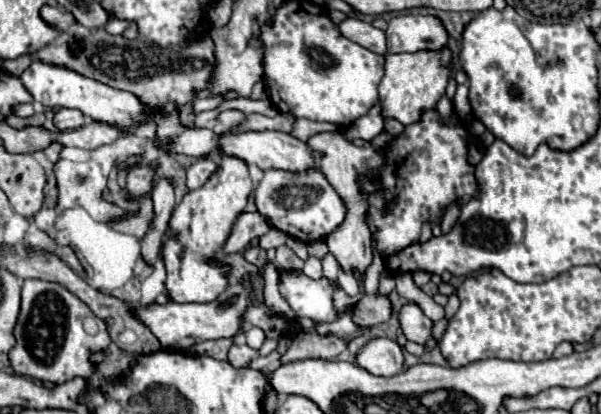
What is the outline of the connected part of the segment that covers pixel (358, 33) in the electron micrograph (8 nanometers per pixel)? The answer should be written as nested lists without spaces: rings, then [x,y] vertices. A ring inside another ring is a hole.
[[[348,17],[342,23],[338,23],[336,27],[342,37],[346,37],[374,53],[380,53],[380,55],[386,53],[386,35],[384,35],[384,31],[376,29],[374,25],[362,21],[362,19],[356,19],[356,17]]]

